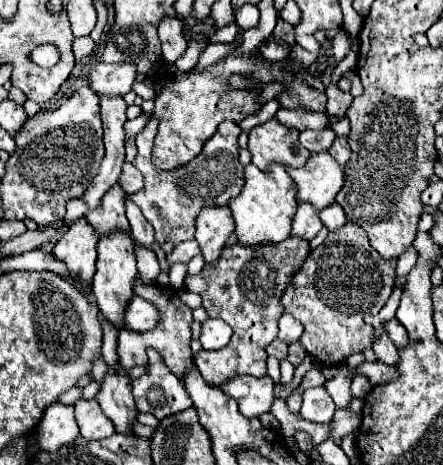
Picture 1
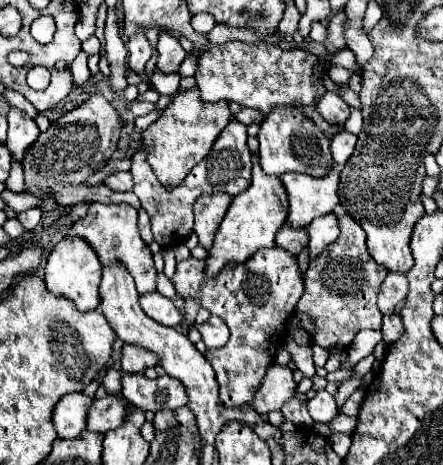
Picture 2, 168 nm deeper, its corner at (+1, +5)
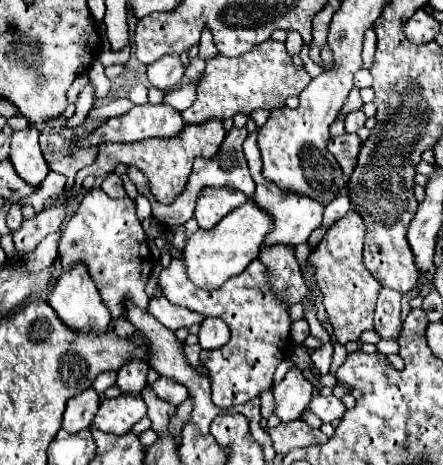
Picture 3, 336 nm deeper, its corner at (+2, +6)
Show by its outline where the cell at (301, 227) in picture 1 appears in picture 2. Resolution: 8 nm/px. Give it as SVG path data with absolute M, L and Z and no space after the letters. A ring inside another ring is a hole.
M285 223L279 229L275 243L293 255L299 255L301 249L307 247L307 243L309 243L309 233L307 233L307 229L287 229L287 223Z

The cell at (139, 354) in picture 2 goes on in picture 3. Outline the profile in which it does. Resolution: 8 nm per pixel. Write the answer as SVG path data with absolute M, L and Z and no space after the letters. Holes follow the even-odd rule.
M132 360L128 364L124 364L118 370L118 382L116 386L124 392L124 394L132 394L132 392L140 392L146 386L146 372L148 372L148 364Z

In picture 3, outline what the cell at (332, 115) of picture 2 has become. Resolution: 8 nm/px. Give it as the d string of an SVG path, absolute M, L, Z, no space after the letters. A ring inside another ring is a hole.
M362 110L350 112L350 114L344 118L344 122L346 122L346 132L356 132L358 128L364 126L364 122L366 122L366 114L364 114Z

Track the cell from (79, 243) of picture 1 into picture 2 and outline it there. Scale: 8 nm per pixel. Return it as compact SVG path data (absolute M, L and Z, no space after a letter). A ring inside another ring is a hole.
M65 237L49 253L45 269L47 289L55 295L71 299L79 311L89 311L99 305L99 291L97 291L99 281L101 281L99 257L95 257L95 249L91 249L91 245L85 245L81 237Z

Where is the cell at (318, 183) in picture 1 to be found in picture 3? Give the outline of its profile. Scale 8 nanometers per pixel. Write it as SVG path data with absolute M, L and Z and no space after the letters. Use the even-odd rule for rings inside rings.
M254 130L248 138L244 141L243 151L247 160L248 168L250 168L250 174L256 182L256 192L254 192L254 204L258 204L258 208L262 208L268 216L272 216L274 220L274 228L272 232L264 238L262 242L262 248L266 246L276 246L276 244L284 244L284 246L298 246L298 244L304 244L308 240L308 236L320 226L322 222L322 212L324 212L324 206L316 200L310 200L306 196L298 196L298 194L288 194L284 190L280 190L274 182L266 180L262 176L262 159L261 154L257 146L258 130Z

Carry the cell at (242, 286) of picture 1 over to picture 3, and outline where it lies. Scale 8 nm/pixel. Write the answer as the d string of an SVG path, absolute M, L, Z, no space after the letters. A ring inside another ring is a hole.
M180 258L172 260L170 268L162 270L160 274L160 288L164 284L164 296L176 304L190 310L196 310L204 316L218 316L222 318L230 332L230 344L218 348L218 350L202 350L200 362L208 370L208 376L212 380L212 402L220 408L230 408L236 404L244 404L256 396L260 396L262 390L268 390L272 386L272 376L276 366L288 356L288 336L290 336L290 318L288 308L276 298L272 288L266 280L266 268L256 258L248 264L248 268L226 280L220 290L204 292L186 276L184 262Z

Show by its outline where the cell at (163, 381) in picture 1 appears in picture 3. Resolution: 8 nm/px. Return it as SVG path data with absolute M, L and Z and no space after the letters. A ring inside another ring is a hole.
M160 376L152 384L152 390L158 394L158 398L162 398L162 400L174 404L174 406L182 404L188 398L188 392L186 392L186 388L182 384L178 384L178 382L170 380L170 378L164 378L164 376Z

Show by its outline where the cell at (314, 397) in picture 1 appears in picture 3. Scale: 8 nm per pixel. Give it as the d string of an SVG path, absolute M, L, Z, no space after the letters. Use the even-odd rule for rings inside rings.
M314 394L312 402L310 402L310 410L322 420L322 422L332 422L332 420L338 420L344 416L346 408L342 404L342 400L338 400L336 396L320 396L320 394Z

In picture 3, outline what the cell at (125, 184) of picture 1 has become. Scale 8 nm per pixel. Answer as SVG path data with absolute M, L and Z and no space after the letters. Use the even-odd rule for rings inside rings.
M110 174L104 178L102 186L100 186L110 198L126 198L126 190L124 190L124 182L118 174Z

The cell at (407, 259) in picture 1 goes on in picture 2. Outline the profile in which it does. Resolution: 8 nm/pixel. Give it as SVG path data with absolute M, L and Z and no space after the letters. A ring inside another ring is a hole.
M387 273L377 295L377 305L383 315L389 315L407 295L407 279L403 273Z

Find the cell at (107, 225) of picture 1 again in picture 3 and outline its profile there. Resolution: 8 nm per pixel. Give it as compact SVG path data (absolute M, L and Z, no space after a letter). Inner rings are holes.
M92 188L90 192L86 192L76 214L64 226L60 240L62 270L70 270L76 264L84 264L102 296L102 302L110 308L114 320L124 316L122 304L126 300L132 300L138 308L146 310L150 298L146 296L144 286L150 278L152 268L148 254L148 242L136 216L134 200L114 200L106 196L100 188Z

